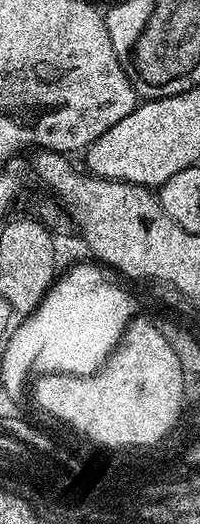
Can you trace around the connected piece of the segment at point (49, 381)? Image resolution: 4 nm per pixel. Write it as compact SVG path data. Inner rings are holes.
M135 319L127 326L107 360L94 373L86 376L64 373L39 376L32 385L34 401L38 404L35 406L51 419L59 417L64 424L83 433L87 442L94 437L98 437L98 441L115 443L154 441L154 437L170 429L170 421L174 421L174 413L178 413L178 393L182 393L182 385L178 385L178 363L175 352L162 336L159 326L150 319Z

